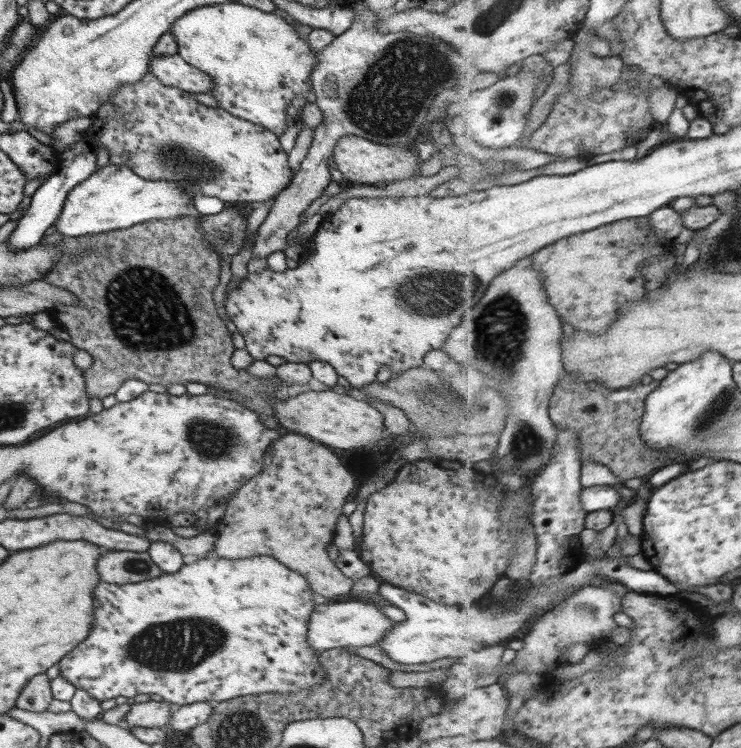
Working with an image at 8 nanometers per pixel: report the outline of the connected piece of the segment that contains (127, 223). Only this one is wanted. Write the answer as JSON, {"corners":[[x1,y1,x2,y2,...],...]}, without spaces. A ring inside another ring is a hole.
{"corners":[[109,165,70,190,58,221,52,226,54,232,64,236,80,237,128,229,150,220,178,219,178,216,194,216,198,220,202,213,177,182,145,179,129,166]]}

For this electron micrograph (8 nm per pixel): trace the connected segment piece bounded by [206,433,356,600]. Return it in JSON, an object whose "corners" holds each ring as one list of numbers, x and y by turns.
{"corners":[[287,433,277,438,264,453,263,470,239,488,227,504,224,516,217,529,215,550,206,557,239,559,250,557,272,557,288,569,302,574,312,592,326,599,336,599,353,591,354,581,342,572,328,557,326,547,333,542,337,520,342,514,346,498,356,488,354,476,340,463,331,448,300,433]]}

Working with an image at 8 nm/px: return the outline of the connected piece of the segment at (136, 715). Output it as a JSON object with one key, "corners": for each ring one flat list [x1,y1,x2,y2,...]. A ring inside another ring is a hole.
{"corners":[[166,701,134,703,125,716,126,730,131,730,133,726,166,729,172,715,172,708]]}

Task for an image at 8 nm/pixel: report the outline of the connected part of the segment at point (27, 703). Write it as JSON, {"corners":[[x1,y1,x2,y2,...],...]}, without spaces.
{"corners":[[42,673,32,677,20,691,16,707,26,712,44,713,52,700,51,680,46,673]]}

